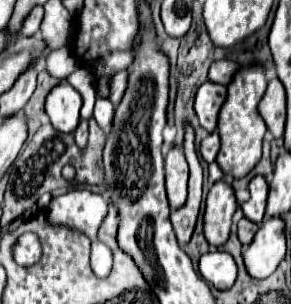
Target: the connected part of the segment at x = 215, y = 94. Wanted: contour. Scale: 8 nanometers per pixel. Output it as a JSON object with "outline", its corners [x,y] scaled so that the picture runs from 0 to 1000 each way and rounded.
{"outline":[[[701,270],[680,289],[674,336],[667,336],[667,368],[674,368],[680,395],[687,395],[687,414],[708,434],[735,434],[742,395],[749,395],[749,368],[763,355],[770,329],[777,329],[777,283],[763,283],[763,276]]]}

